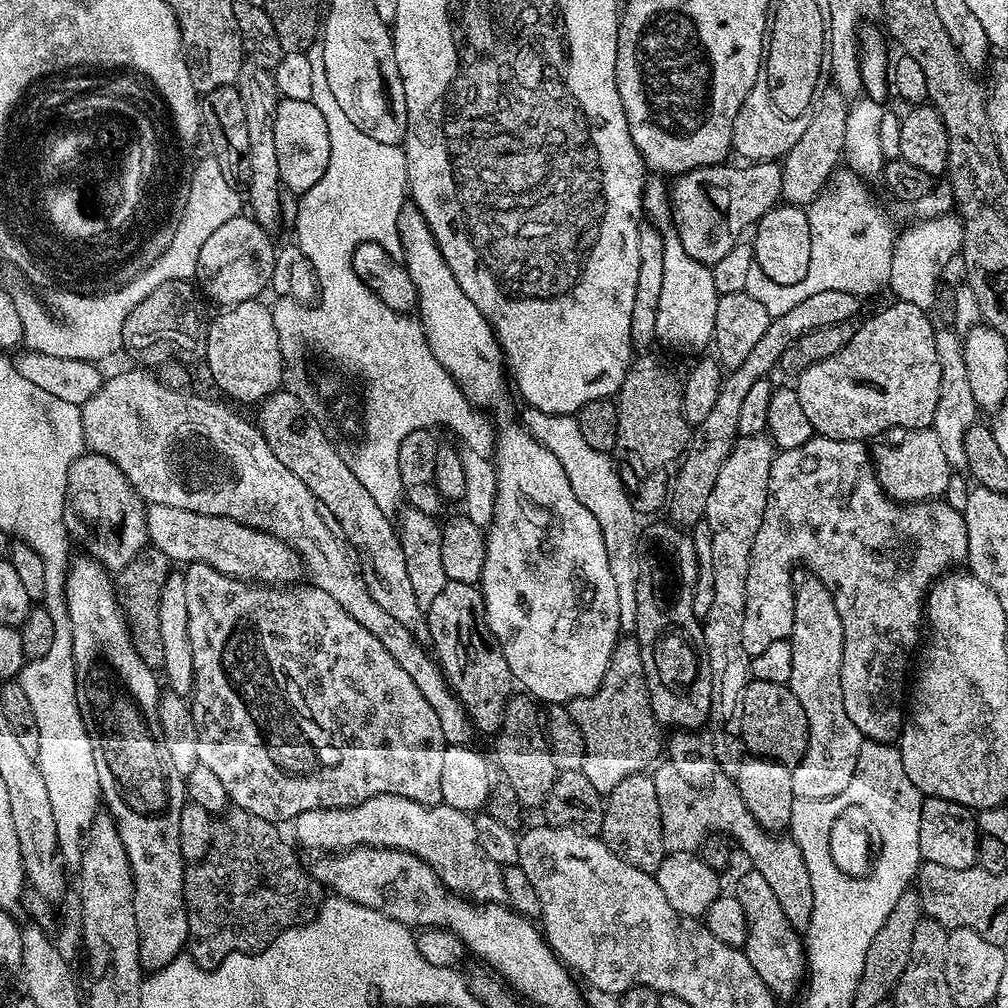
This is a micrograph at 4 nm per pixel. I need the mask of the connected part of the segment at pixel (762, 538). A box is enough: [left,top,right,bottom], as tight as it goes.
[742,435,968,744]

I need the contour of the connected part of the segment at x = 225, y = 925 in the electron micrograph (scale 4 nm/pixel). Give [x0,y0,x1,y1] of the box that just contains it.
[184,806,326,968]

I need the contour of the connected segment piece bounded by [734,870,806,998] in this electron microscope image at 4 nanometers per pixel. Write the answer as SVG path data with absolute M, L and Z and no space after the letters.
M748 870L741 878L740 885L734 888L734 894L738 902L742 902L742 914L746 914L748 933L742 951L750 966L758 970L758 978L762 978L773 996L783 998L794 995L796 987L799 984L801 987L806 976L806 944L801 933L786 922L786 914L782 914L782 906L778 906L778 898L774 898L774 890L770 890L762 874Z

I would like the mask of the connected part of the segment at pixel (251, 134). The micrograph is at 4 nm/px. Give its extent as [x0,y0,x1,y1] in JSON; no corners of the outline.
[234,62,282,234]

